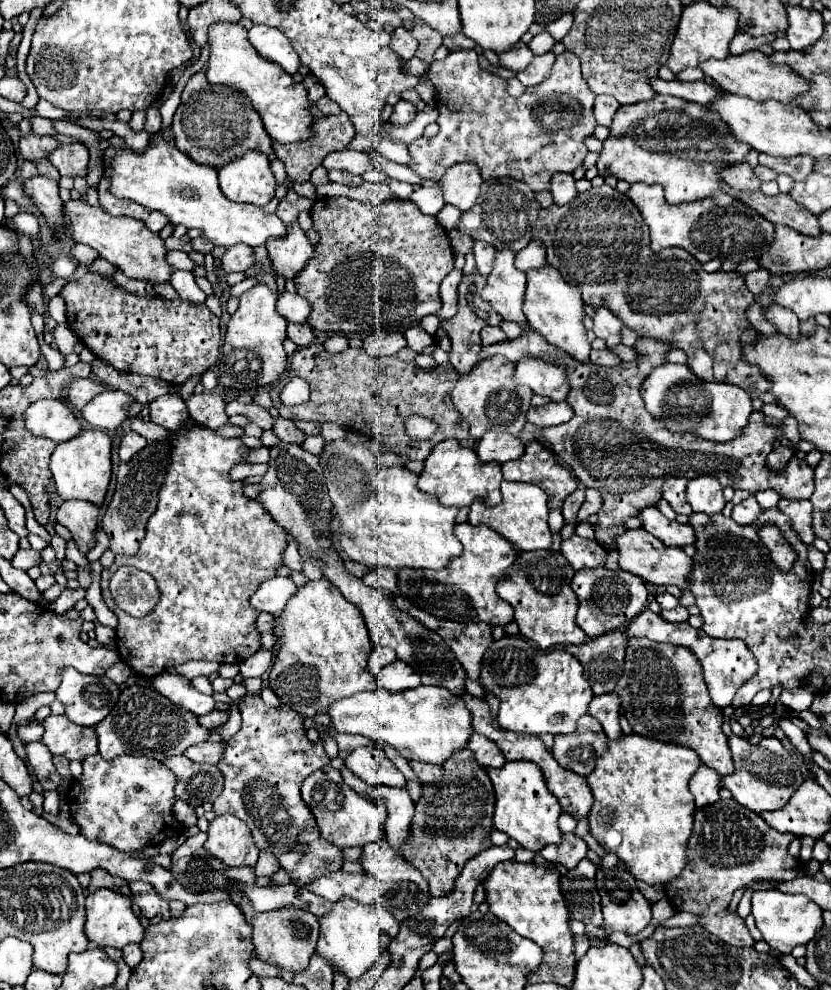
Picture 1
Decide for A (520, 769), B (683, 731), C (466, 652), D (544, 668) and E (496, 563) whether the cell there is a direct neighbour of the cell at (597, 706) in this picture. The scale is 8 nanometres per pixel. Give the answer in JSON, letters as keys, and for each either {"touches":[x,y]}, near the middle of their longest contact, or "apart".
{"A":"apart","B":{"touches":[618,696]},"C":"apart","D":{"touches":[589,704]},"E":"apart"}

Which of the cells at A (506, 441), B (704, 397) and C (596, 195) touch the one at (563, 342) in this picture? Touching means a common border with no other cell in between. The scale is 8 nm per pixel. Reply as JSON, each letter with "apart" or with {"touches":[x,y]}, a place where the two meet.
{"A":"apart","B":"apart","C":{"touches":[566,281]}}

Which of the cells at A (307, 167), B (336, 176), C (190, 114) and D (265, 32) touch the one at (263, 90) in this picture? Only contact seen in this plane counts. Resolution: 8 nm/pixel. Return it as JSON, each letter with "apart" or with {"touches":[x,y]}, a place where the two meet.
{"A":{"touches":[297,140]},"B":"apart","C":{"touches":[247,99]},"D":{"touches":[266,58]}}

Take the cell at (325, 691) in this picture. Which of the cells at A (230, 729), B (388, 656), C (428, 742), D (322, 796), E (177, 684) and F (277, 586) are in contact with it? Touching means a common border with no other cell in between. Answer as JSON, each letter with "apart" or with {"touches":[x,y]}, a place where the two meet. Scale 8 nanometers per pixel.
{"A":"apart","B":{"touches":[368,659]},"C":{"touches":[349,696]},"D":"apart","E":"apart","F":{"touches":[286,603]}}

